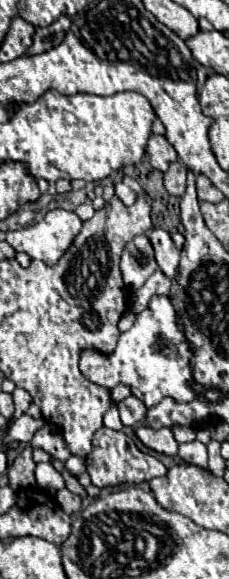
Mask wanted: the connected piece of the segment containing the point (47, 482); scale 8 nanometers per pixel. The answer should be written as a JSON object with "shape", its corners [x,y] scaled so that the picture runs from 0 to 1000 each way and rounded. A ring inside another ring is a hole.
{"shape":[[[162,800],[162,810],[153,810],[153,831],[170,841],[240,851],[258,845],[284,841],[284,831],[266,824],[266,817],[223,803],[223,800]]]}

